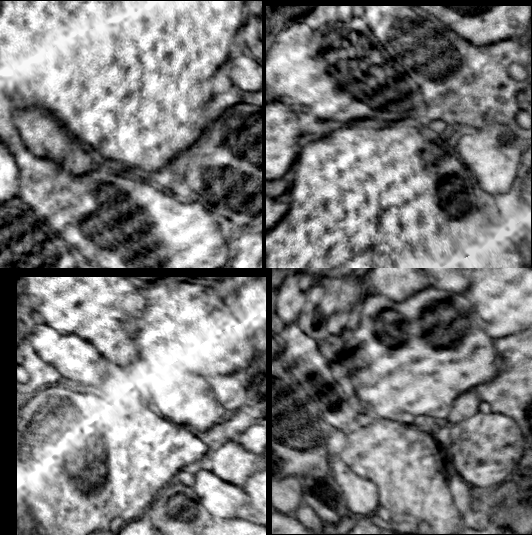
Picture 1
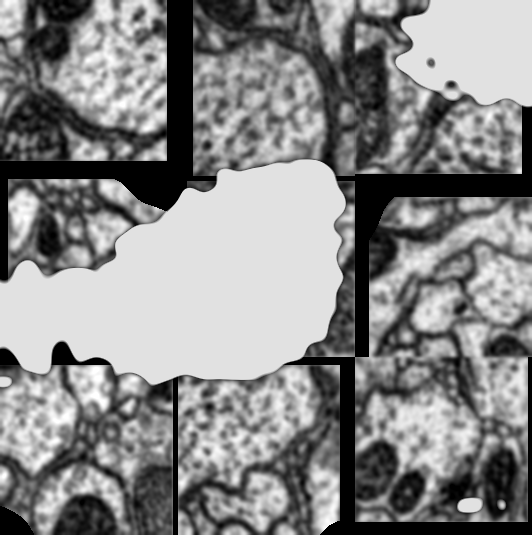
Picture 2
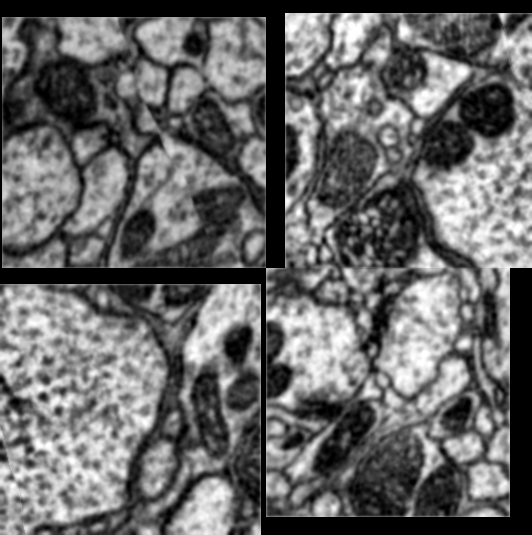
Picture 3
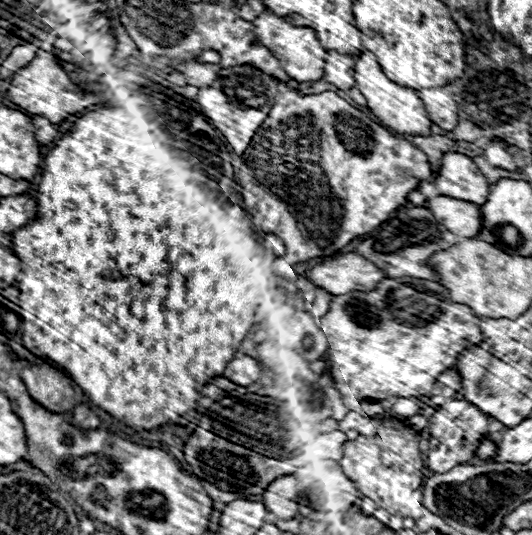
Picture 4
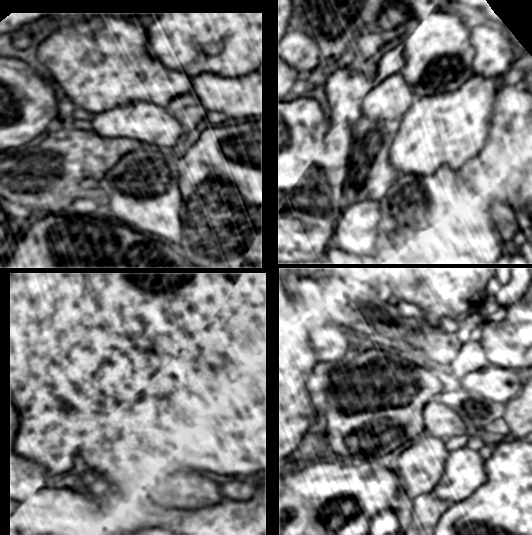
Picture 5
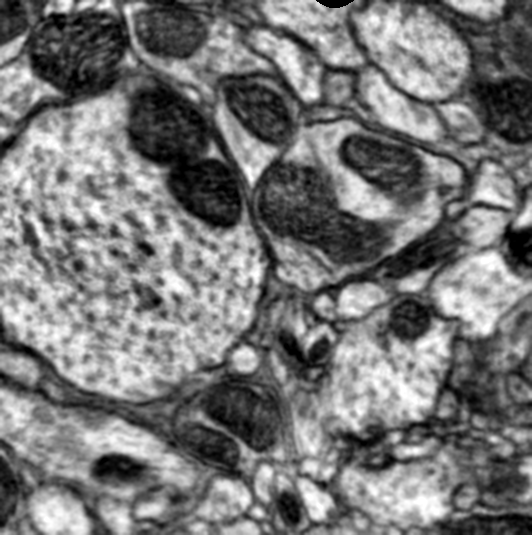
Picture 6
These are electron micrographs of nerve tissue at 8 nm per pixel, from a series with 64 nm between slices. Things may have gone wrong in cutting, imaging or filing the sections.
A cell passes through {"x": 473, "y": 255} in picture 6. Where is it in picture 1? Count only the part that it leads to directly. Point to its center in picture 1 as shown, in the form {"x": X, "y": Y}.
{"x": 511, "y": 297}

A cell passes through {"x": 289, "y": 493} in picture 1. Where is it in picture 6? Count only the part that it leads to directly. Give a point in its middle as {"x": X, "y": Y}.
{"x": 262, "y": 480}

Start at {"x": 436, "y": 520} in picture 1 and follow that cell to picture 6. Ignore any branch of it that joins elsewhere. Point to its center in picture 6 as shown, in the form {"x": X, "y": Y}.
{"x": 410, "y": 494}

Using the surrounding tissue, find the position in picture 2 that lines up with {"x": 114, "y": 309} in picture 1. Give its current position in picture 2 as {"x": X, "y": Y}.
{"x": 17, "y": 374}

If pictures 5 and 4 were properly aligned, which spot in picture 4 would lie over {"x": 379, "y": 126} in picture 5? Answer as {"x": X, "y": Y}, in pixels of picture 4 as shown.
{"x": 429, "y": 226}

